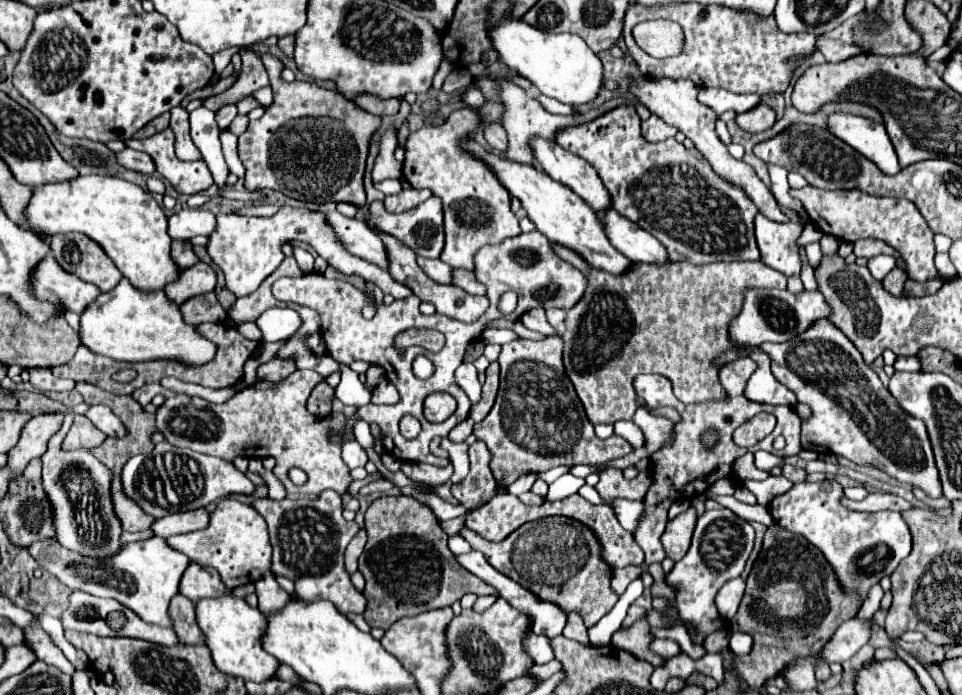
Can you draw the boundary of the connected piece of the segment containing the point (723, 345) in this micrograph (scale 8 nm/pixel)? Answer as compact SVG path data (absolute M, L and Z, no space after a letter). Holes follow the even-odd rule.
M555 244L551 248L587 278L587 290L579 304L571 310L549 308L547 318L565 342L563 362L567 376L593 424L613 424L633 418L639 408L633 388L637 374L661 374L669 378L675 396L685 404L723 398L723 388L717 378L719 370L711 360L733 346L727 324L743 304L743 290L787 286L787 278L763 262L743 260L703 266L691 262L667 262L667 266L631 262L635 270L615 278L605 270L591 270L575 250L571 252ZM597 334L603 334L603 338L597 340ZM591 338L595 338L595 344L601 344L597 348L591 346Z

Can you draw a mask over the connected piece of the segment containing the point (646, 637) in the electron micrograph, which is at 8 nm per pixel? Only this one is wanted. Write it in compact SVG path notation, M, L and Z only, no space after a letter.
M645 616L641 620L637 620L631 628L617 630L613 634L613 644L617 648L633 654L639 660L649 662L655 668L661 668L665 664L665 658L659 654L651 654L651 650L649 650L651 640L653 640L653 634L651 634L651 626L649 626Z

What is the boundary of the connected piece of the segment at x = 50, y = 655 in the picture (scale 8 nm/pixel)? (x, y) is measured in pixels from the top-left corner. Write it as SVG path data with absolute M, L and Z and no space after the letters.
M37 618L31 624L31 628L25 630L25 640L33 646L33 650L37 654L37 660L43 660L45 664L55 666L55 668L59 668L65 674L73 674L73 664L65 658L65 654L61 652L61 648L55 646L51 642L51 638L41 630Z

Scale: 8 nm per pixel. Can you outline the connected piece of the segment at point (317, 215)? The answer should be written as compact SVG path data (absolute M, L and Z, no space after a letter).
M285 206L277 214L269 218L249 218L249 216L235 216L235 214L217 214L217 226L213 234L209 236L205 248L211 260L223 270L227 290L231 290L237 298L247 296L255 292L261 282L273 274L285 258L283 255L283 244L291 240L303 240L311 244L319 256L323 256L329 266L341 270L343 274L357 274L373 284L377 284L383 294L391 294L395 298L407 298L411 296L411 288L395 282L387 270L379 270L379 266L371 266L369 262L363 262L361 258L355 258L353 254L347 254L343 250L341 242L335 238L333 230L325 224L325 218L321 212L313 212L307 208L291 208Z

